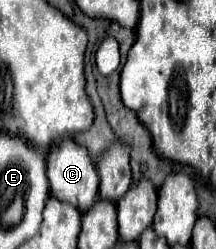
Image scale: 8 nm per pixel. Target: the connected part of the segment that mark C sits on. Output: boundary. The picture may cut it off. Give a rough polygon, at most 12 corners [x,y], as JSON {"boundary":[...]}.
{"boundary":[[65,139],[49,151],[51,195],[81,213],[99,201],[87,149]]}

